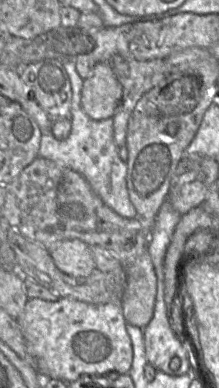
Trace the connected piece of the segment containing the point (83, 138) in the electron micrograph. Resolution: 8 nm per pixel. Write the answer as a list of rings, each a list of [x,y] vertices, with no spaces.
[[[61,61],[61,63],[69,76],[72,89],[71,132],[65,140],[57,140],[51,129],[42,129],[38,156],[55,161],[78,172],[113,211],[124,218],[137,218],[137,211],[130,201],[127,189],[127,163],[120,158],[114,142],[113,118],[96,121],[87,116],[81,107],[83,79],[76,70],[75,62]]]

